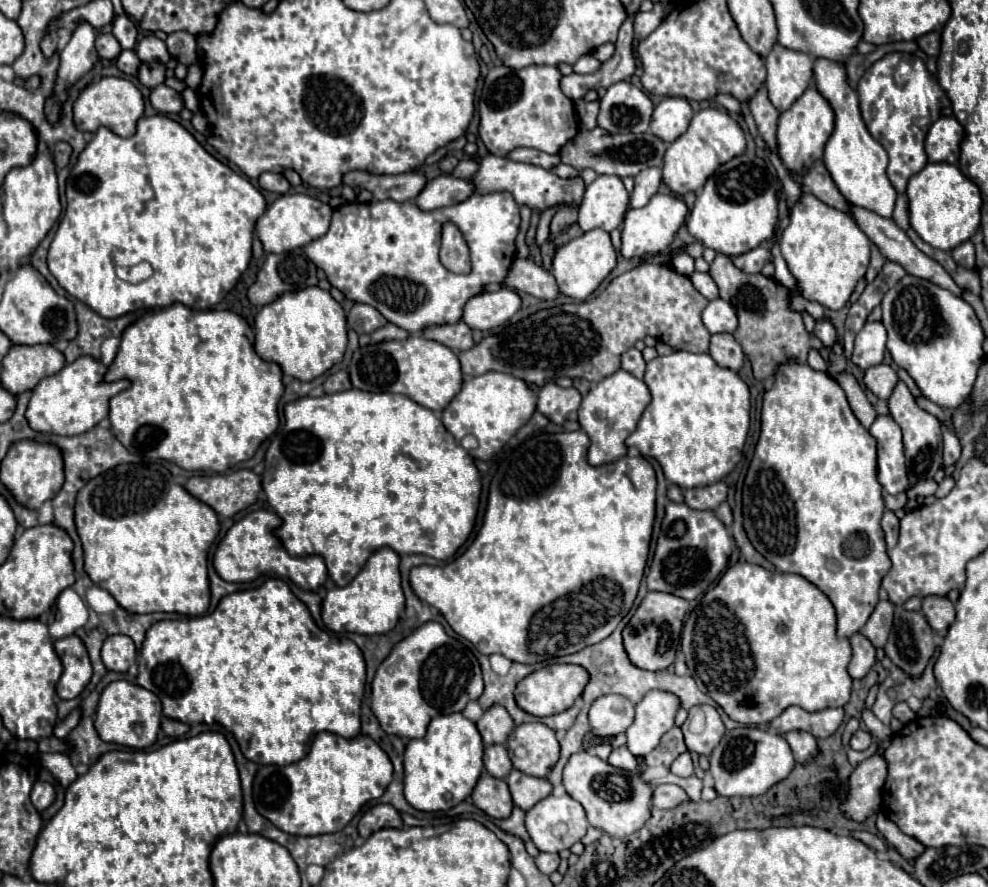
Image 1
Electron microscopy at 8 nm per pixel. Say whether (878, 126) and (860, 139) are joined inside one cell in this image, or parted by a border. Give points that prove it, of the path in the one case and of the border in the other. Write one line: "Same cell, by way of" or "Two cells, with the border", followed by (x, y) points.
Two cells, with the border (856, 89), (861, 117), (869, 133), (887, 152), (888, 169), (886, 174), (898, 194)

